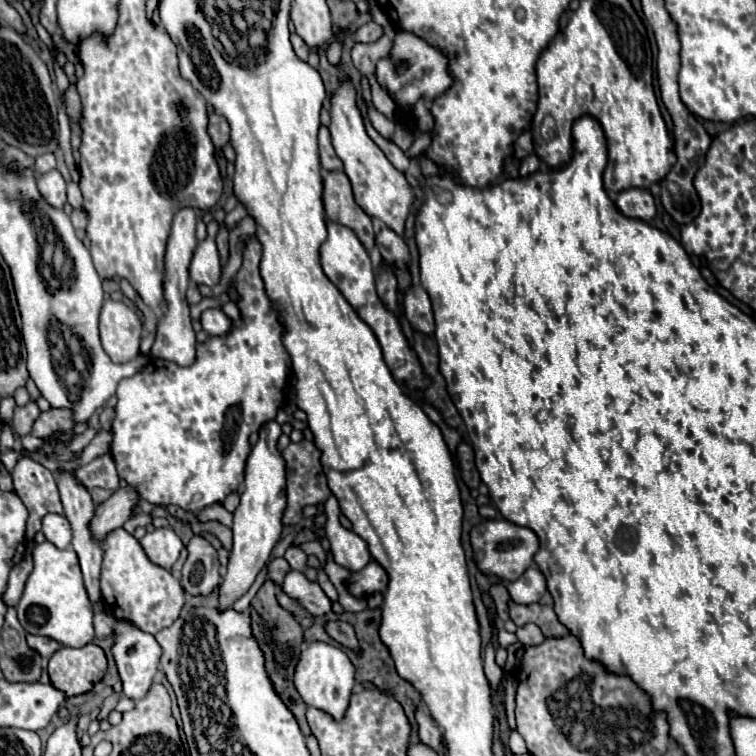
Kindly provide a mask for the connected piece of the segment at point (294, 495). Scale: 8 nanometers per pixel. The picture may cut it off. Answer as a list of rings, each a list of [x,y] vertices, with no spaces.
[[[301,440],[297,444],[289,444],[283,450],[283,460],[285,460],[285,468],[287,468],[287,508],[283,510],[283,526],[297,526],[303,520],[303,508],[307,504],[315,504],[319,506],[321,502],[325,502],[331,496],[331,490],[327,486],[327,480],[323,476],[323,468],[319,464],[319,450],[315,448],[313,442],[309,440]]]

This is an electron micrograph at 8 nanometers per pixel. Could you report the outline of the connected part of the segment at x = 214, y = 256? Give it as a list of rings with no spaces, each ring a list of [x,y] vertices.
[[[213,220],[207,224],[209,236],[197,244],[191,266],[189,266],[189,278],[197,286],[213,286],[221,278],[221,268],[219,268],[219,254],[215,246],[215,234],[219,230],[219,224]]]

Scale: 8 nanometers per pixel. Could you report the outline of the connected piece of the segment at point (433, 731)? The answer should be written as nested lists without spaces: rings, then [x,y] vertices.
[[[423,702],[415,708],[415,722],[417,722],[417,728],[419,728],[419,738],[421,738],[421,742],[429,744],[429,746],[435,748],[439,754],[443,754],[445,748],[443,748],[443,742],[441,742],[441,730],[439,730],[437,724],[433,722],[433,718],[427,714]]]

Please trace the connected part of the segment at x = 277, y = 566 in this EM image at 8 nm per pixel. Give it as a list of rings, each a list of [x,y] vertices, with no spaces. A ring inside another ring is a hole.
[[[277,558],[277,560],[273,560],[271,564],[269,564],[269,574],[267,574],[267,578],[271,578],[271,580],[275,580],[277,582],[277,586],[283,582],[283,576],[289,572],[289,564],[287,564],[287,560],[285,558]]]

